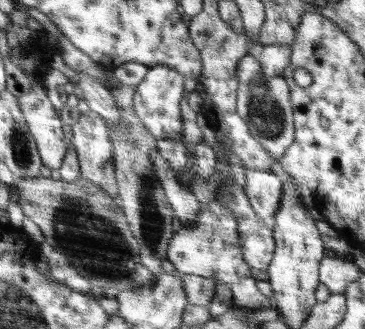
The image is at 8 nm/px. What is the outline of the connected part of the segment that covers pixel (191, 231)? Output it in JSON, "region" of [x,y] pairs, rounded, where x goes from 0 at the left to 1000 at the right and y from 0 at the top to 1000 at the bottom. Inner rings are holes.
{"region":[[[595,596],[567,623],[545,617],[537,663],[504,693],[482,693],[463,736],[458,787],[510,842],[540,839],[556,851],[595,857],[605,869],[627,869],[636,918],[649,933],[729,939],[740,930],[737,906],[704,878],[704,851],[693,842],[690,815],[666,787],[649,669]]]}

